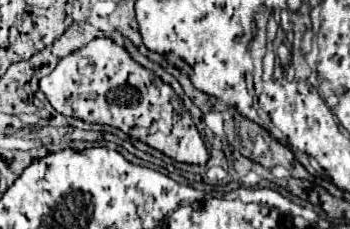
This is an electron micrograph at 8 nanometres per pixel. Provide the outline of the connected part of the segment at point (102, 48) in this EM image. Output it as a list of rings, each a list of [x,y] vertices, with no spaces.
[[[97,37],[63,57],[59,65],[39,81],[39,87],[61,115],[117,127],[175,161],[205,165],[209,159],[209,151],[191,115],[173,89],[153,71],[135,63],[121,45],[107,37]]]

